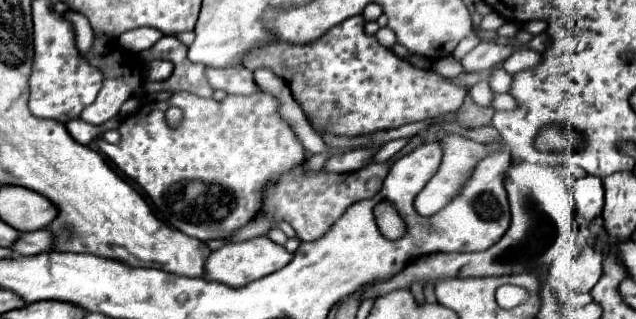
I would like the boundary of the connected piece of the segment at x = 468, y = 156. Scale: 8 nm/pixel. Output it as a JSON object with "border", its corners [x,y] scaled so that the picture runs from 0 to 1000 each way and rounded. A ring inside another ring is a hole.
{"border":[[[698,423],[689,436],[689,448],[695,455],[695,473],[698,473],[698,498],[695,498],[695,517],[689,530],[689,542],[673,567],[673,580],[664,592],[664,605],[651,624],[651,649],[654,661],[664,674],[664,680],[679,680],[682,668],[689,668],[720,599],[723,586],[730,580],[733,555],[739,549],[739,530],[767,480],[764,473],[764,455],[758,448],[748,448],[742,436],[733,436],[726,423]]]}

